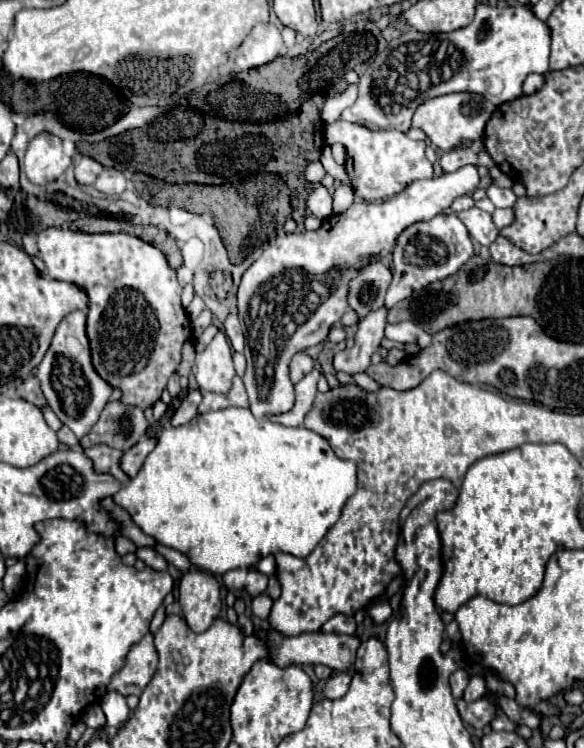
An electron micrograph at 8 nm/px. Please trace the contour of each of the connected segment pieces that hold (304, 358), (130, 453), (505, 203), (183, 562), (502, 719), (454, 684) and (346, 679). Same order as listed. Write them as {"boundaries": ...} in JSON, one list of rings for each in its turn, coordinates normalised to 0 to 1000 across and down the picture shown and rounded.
{"boundaries":[[[[507,472],[497,483],[497,509],[500,512],[514,509],[514,504],[531,499],[534,493],[538,493],[538,483],[524,472]]],[[[243,584],[226,600],[212,603],[212,606],[209,606],[209,614],[205,614],[209,630],[212,630],[219,638],[229,638],[229,635],[240,630],[240,622],[247,619],[247,611],[264,600],[264,595],[267,595],[264,587]]],[[[846,245],[836,250],[832,259],[849,278],[877,277],[880,269],[885,266],[885,262],[877,258],[873,253],[866,253],[866,250],[853,250],[853,247],[846,247]]],[[[267,729],[267,737],[271,737],[288,753],[295,753],[301,761],[308,761],[308,763],[322,763],[322,761],[325,761],[322,745],[315,745],[308,737],[288,734],[288,731],[281,731],[281,729]]],[[[860,951],[849,956],[849,964],[842,964],[842,969],[839,969],[846,977],[884,977],[884,972],[887,972],[887,967],[884,964],[877,964],[877,961],[870,961]]],[[[784,894],[784,897],[777,897],[777,900],[771,902],[771,918],[774,918],[777,934],[788,934],[788,932],[791,932],[798,916],[801,916],[801,900],[798,900],[795,894]]],[[[599,897],[572,900],[572,902],[562,908],[558,918],[555,918],[555,929],[558,929],[562,934],[582,934],[582,932],[589,932],[592,924],[596,924],[596,918],[599,918],[599,910],[603,910],[603,900],[599,900]]]]}

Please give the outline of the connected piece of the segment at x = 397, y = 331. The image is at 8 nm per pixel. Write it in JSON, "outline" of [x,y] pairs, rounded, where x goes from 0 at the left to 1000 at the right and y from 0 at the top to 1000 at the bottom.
{"outline":[[[692,429],[692,432],[678,432],[678,434],[661,434],[661,453],[685,456],[685,459],[716,459],[719,464],[726,464],[726,461],[733,461],[733,456],[740,451],[733,445],[726,445],[716,434]]]}

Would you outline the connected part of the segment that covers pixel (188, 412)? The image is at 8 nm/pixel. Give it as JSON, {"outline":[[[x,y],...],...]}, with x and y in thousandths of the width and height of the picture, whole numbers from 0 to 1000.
{"outline":[[[339,520],[325,523],[325,525],[318,528],[318,533],[312,536],[312,541],[301,547],[301,552],[298,552],[298,557],[295,557],[295,568],[305,571],[305,568],[322,566],[329,557],[336,557],[336,555],[339,555],[339,541],[342,541],[342,536],[346,536],[342,523],[339,523]]]}

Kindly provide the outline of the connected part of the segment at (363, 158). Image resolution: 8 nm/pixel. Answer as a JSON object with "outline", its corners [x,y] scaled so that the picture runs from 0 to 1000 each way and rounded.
{"outline":[[[575,162],[558,170],[558,189],[586,191],[592,197],[592,231],[606,261],[623,269],[647,269],[682,261],[705,242],[736,239],[743,234],[743,223],[726,207],[726,189],[705,189],[685,175],[634,175],[596,162]]]}

